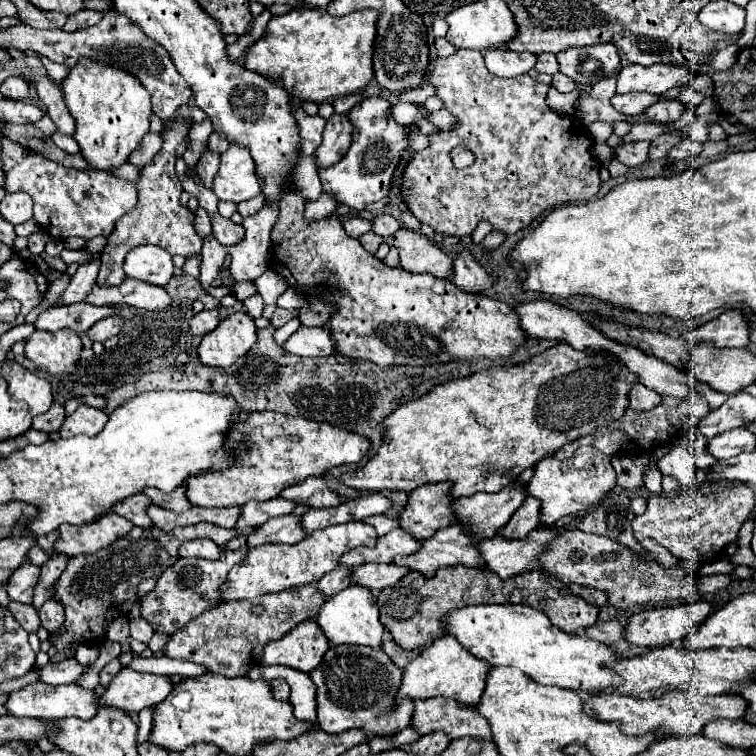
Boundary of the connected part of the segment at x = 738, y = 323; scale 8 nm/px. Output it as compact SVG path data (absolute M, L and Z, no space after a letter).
M725 310L719 318L687 332L685 340L709 340L717 348L747 348L749 346L749 324L741 310Z

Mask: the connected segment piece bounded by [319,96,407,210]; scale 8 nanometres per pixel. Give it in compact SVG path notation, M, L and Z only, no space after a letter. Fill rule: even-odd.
M373 96L373 98L365 98L363 102L359 102L357 106L351 108L349 116L357 116L357 128L353 132L353 142L351 142L351 148L347 150L347 154L333 166L323 166L319 168L319 178L321 178L321 184L323 184L323 190L327 194L341 194L341 200L343 204L347 204L349 208L355 208L355 210L363 210L367 208L369 204L373 202L379 202L383 200L387 194L389 194L389 184L391 184L391 176L393 176L393 170L399 162L399 156L401 152L407 148L407 136L405 136L405 130L401 124L397 124L393 118L391 118L391 104L385 100L385 98L379 98L379 96Z

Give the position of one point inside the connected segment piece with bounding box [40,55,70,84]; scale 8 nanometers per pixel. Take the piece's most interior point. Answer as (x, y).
(58, 72)

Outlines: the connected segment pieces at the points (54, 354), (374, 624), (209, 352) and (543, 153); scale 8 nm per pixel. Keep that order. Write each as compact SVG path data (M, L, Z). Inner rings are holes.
M35 330L25 342L25 356L49 374L69 374L75 368L83 344L73 330Z
M351 584L349 588L331 596L321 606L317 624L321 626L321 630L325 632L325 636L329 638L331 644L363 644L363 646L371 646L371 648L381 646L381 636L385 630L383 624L379 622L379 608L377 608L375 594L369 588L357 586L357 584Z
M233 312L219 322L215 330L203 336L199 344L199 360L207 366L227 368L243 356L257 340L257 326L245 312Z
M457 50L453 56L437 58L433 68L427 72L427 84L437 90L443 106L455 116L457 122L451 130L437 130L429 134L429 146L409 158L401 176L401 194L413 216L431 226L435 232L461 238L473 234L481 220L489 220L497 230L515 234L529 228L531 222L549 208L571 200L581 204L597 196L601 180L599 164L589 152L593 140L579 120L557 114L547 106L547 84L537 82L529 74L521 74L517 78L497 78L485 68L483 54L479 50ZM455 146L465 146L473 152L475 162L469 168L459 170L453 166L451 150Z

